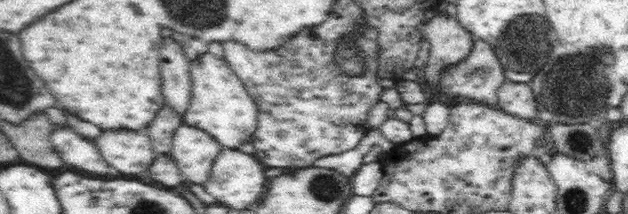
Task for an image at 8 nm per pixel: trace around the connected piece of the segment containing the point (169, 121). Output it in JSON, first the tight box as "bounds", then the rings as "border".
{"bounds":[144,104,183,155],"border":[[[168,104],[156,114],[144,133],[151,139],[156,155],[169,154],[172,151],[174,132],[182,126],[183,119]]]}

